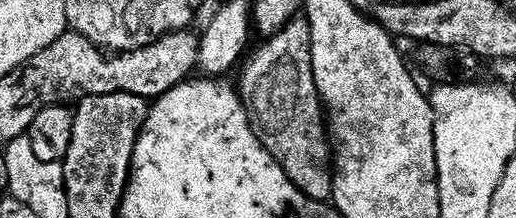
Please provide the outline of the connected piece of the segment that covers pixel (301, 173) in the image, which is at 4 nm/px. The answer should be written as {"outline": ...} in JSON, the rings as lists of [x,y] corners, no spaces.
{"outline":[[[294,19],[279,33],[274,33],[262,43],[264,45],[251,58],[246,58],[247,66],[246,61],[242,66],[243,78],[237,81],[249,116],[259,134],[259,141],[269,151],[269,155],[273,155],[281,171],[285,171],[285,175],[306,197],[314,201],[330,202],[333,154],[327,136],[325,110],[319,99],[317,83],[313,79],[311,36],[307,22],[303,19]]]}

